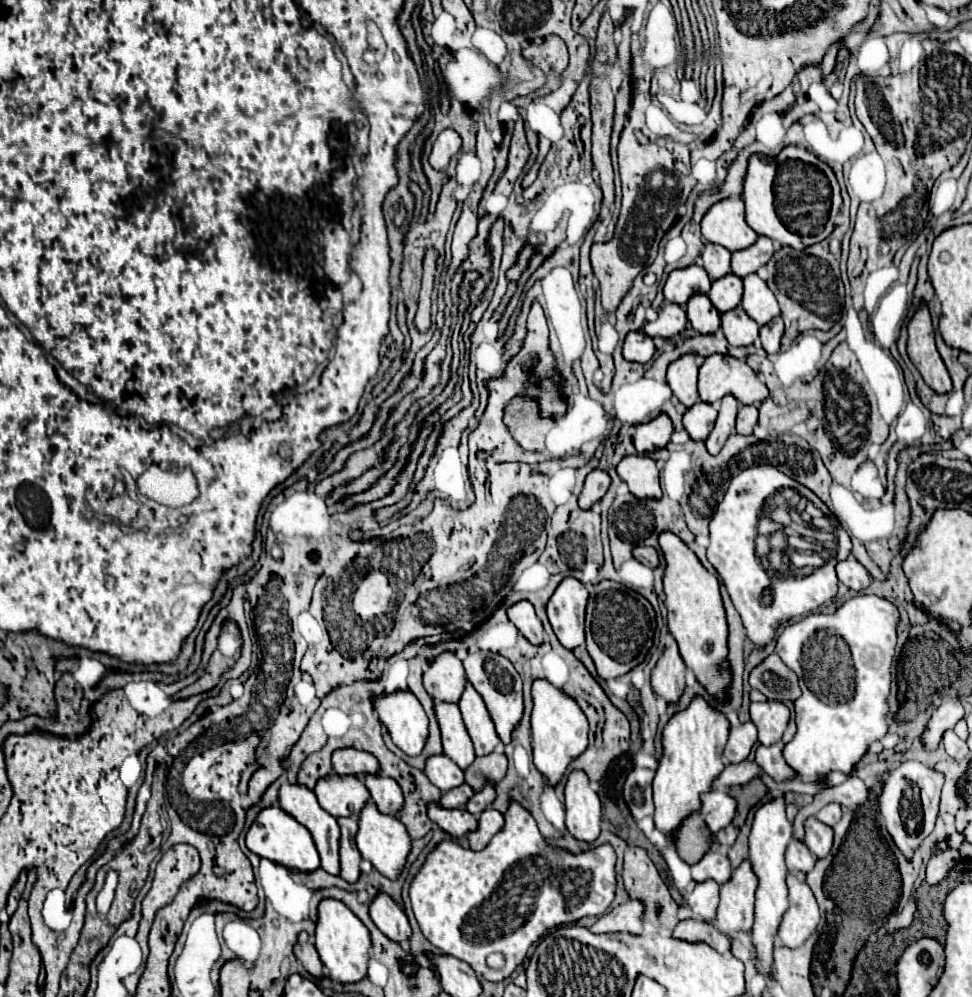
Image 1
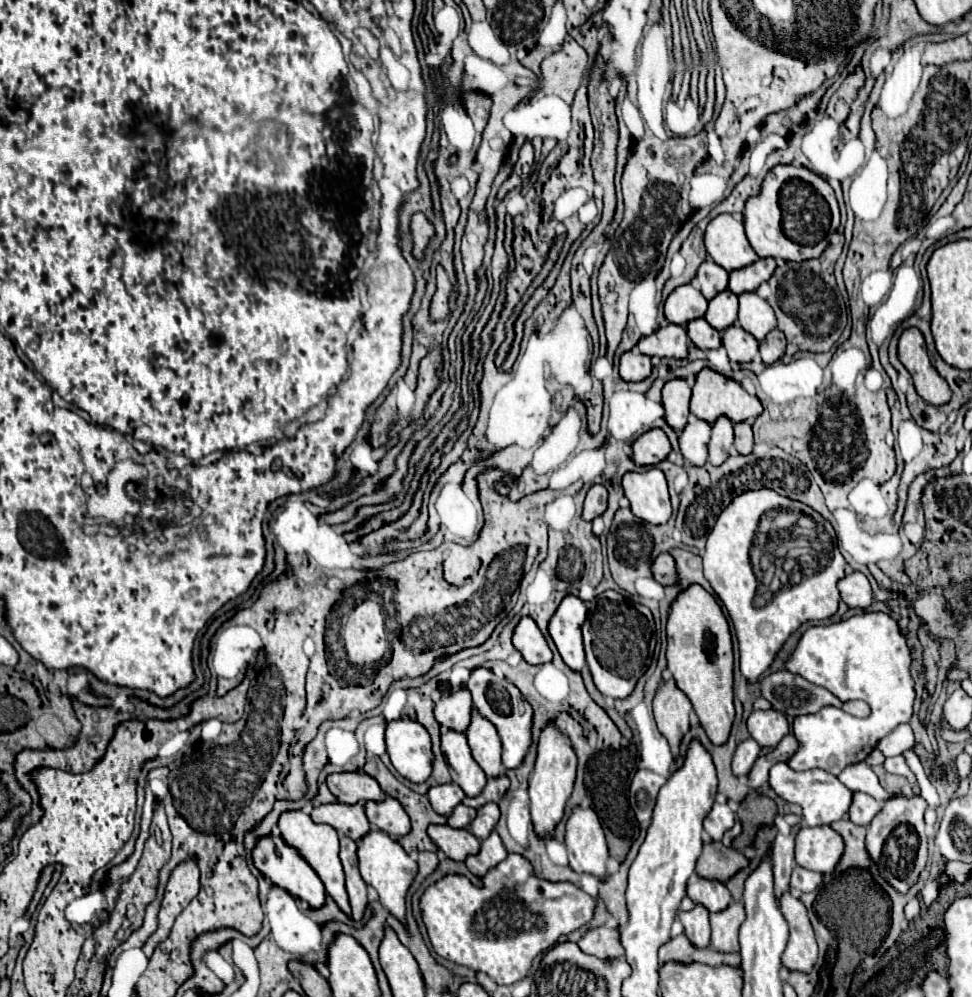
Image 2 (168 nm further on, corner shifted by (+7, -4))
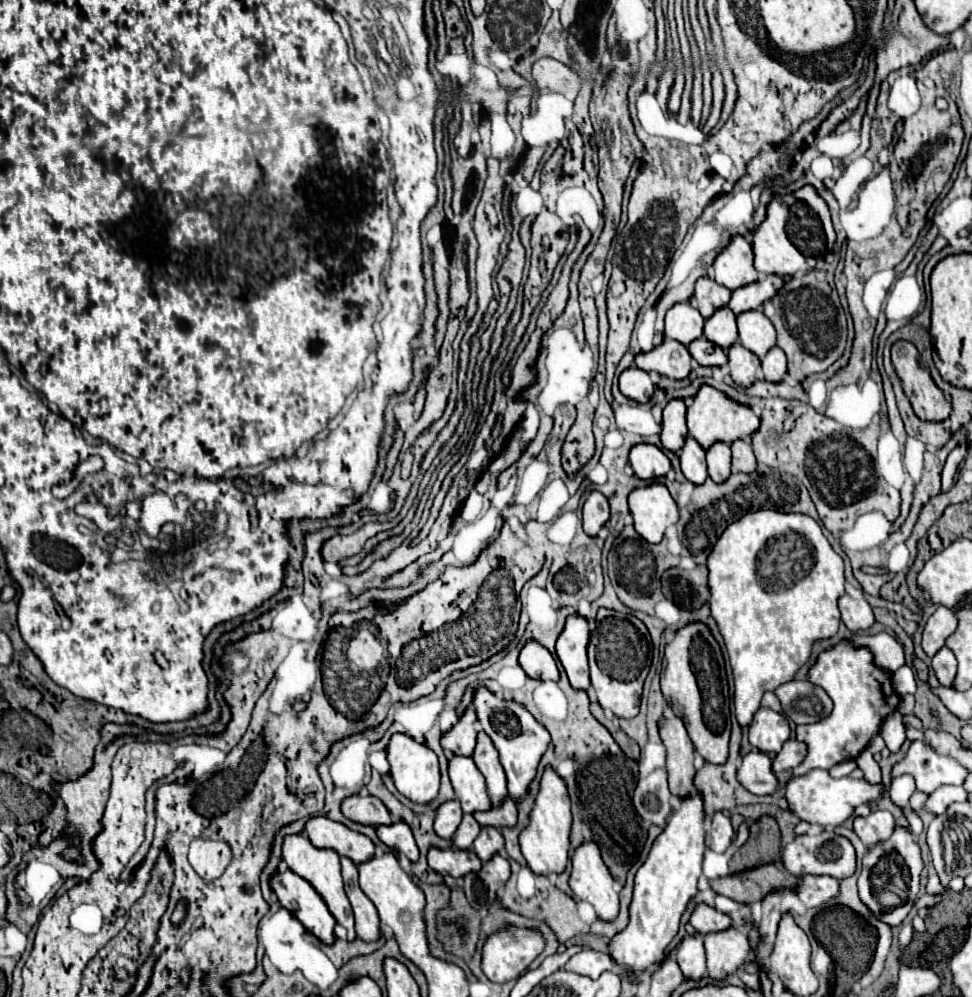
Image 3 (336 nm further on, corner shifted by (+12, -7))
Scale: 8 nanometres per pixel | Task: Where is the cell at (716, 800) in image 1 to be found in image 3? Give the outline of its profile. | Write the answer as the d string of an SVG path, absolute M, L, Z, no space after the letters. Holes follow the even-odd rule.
M724 811L714 813L710 827L712 827L710 849L714 853L724 853L732 845L732 837L734 837L734 829L730 825L730 815Z

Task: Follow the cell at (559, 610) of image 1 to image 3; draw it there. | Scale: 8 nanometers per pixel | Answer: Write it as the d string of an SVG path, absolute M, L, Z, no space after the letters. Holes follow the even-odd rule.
M570 615L566 619L566 627L556 643L556 653L568 673L570 685L580 691L588 691L590 677L588 677L588 657L586 645L590 643L590 629L588 621L580 615Z

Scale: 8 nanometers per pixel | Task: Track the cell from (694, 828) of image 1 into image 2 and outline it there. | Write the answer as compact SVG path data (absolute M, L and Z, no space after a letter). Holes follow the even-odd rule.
M705 842L695 872L703 878L715 878L727 882L737 870L747 866L747 858L733 848L725 848L721 842Z

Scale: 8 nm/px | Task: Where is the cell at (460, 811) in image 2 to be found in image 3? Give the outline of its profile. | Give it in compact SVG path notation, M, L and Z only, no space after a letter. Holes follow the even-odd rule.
M464 815L456 835L454 835L454 845L458 849L472 849L472 843L474 843L474 837L478 837L480 833L480 825L478 821L472 817L472 815Z

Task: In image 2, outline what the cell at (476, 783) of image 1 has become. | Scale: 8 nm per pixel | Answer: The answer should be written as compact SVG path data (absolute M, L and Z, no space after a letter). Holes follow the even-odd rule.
M501 774L499 778L487 778L487 784L483 788L483 794L479 794L479 798L463 798L465 806L471 808L481 808L487 802L499 802L499 798L505 794L505 790L509 788L509 778L505 774Z

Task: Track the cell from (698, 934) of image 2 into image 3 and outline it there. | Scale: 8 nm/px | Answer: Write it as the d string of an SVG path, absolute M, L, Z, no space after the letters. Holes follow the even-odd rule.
M696 935L692 939L682 939L682 943L676 947L676 961L682 969L684 979L702 981L706 977L706 955L702 945L702 935Z

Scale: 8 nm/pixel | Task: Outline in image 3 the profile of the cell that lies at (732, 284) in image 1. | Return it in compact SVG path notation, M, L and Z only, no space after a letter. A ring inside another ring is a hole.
M730 307L718 309L704 325L704 337L712 343L716 343L722 349L730 349L738 341L738 329L736 329L736 315Z

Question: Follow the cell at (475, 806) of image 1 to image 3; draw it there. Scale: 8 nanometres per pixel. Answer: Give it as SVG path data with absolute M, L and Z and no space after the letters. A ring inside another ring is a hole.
M494 827L482 829L482 833L474 841L474 853L482 861L490 861L490 857L494 857L494 853L504 855L504 837L502 837L502 833Z

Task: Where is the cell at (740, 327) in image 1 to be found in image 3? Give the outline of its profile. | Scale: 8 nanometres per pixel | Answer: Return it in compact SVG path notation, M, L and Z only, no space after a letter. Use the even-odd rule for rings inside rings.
M734 343L728 349L728 369L730 369L730 375L732 375L734 383L738 387L746 389L758 377L760 359L754 353L750 353L748 349L744 349L740 343Z

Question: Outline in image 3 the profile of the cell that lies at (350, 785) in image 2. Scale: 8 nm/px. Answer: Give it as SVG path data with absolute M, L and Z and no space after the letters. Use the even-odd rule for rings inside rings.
M372 795L346 797L346 801L342 803L342 813L346 819L360 825L370 825L370 827L392 825L388 809L382 805L382 801L378 801L378 797Z

